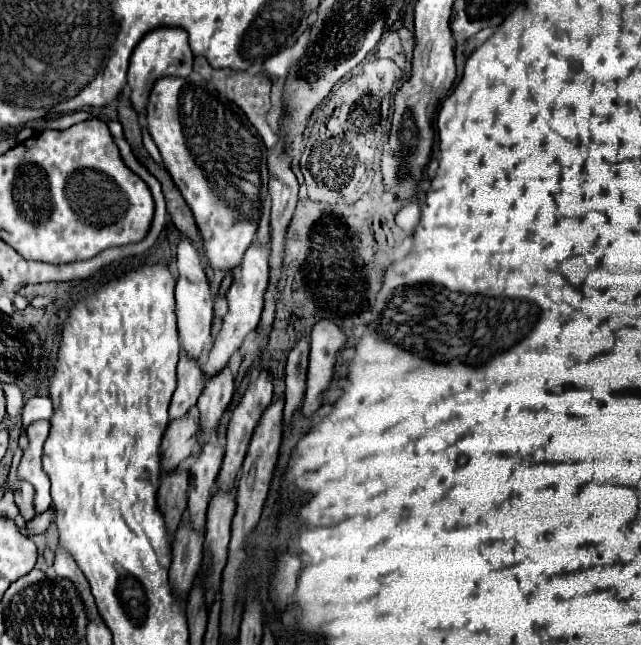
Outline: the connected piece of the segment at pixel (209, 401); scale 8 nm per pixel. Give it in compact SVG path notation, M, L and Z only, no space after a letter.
M226 366L216 376L208 380L208 384L202 390L202 396L198 398L200 408L200 424L202 432L216 428L222 412L228 408L230 400L234 396L234 374Z

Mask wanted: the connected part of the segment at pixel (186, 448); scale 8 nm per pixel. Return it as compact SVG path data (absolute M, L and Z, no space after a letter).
M186 414L182 418L176 418L168 424L160 454L162 454L162 468L174 470L184 458L192 454L192 450L198 446L198 416Z

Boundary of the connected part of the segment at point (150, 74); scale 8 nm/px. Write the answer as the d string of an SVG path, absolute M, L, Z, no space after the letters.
M160 26L160 28L154 28L154 32L150 30L138 42L138 46L134 48L132 58L130 58L128 84L132 88L130 102L132 102L134 110L140 114L140 118L144 116L144 106L146 106L146 98L150 94L152 84L162 76L182 76L182 78L186 78L192 72L192 62L194 62L194 54L188 46L188 32L182 30L182 28Z

